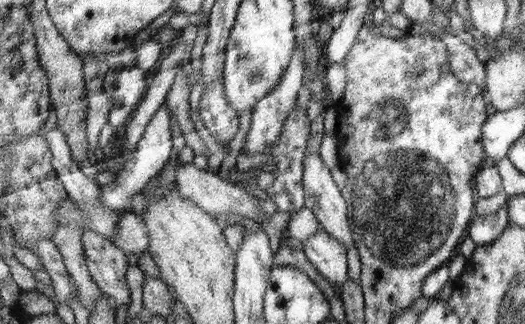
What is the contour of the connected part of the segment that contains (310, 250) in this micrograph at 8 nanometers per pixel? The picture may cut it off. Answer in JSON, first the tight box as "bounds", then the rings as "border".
{"bounds":[302,229,349,289],"border":[[[322,229],[302,242],[302,252],[314,268],[330,281],[332,287],[336,285],[342,289],[349,278],[347,249],[343,242]]]}

